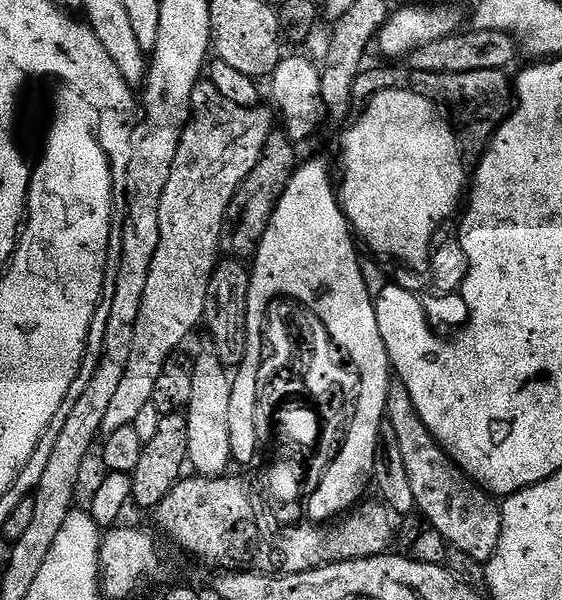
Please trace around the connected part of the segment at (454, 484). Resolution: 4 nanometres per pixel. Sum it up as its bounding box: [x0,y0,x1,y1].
[386,379,502,562]

